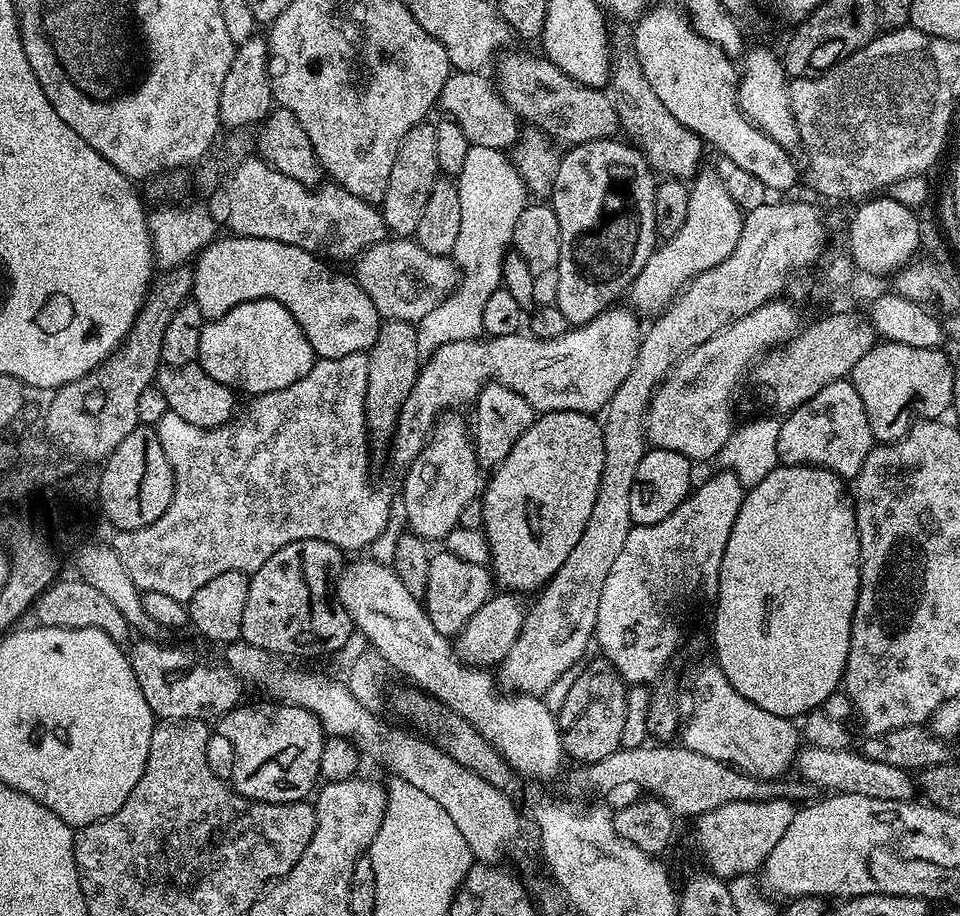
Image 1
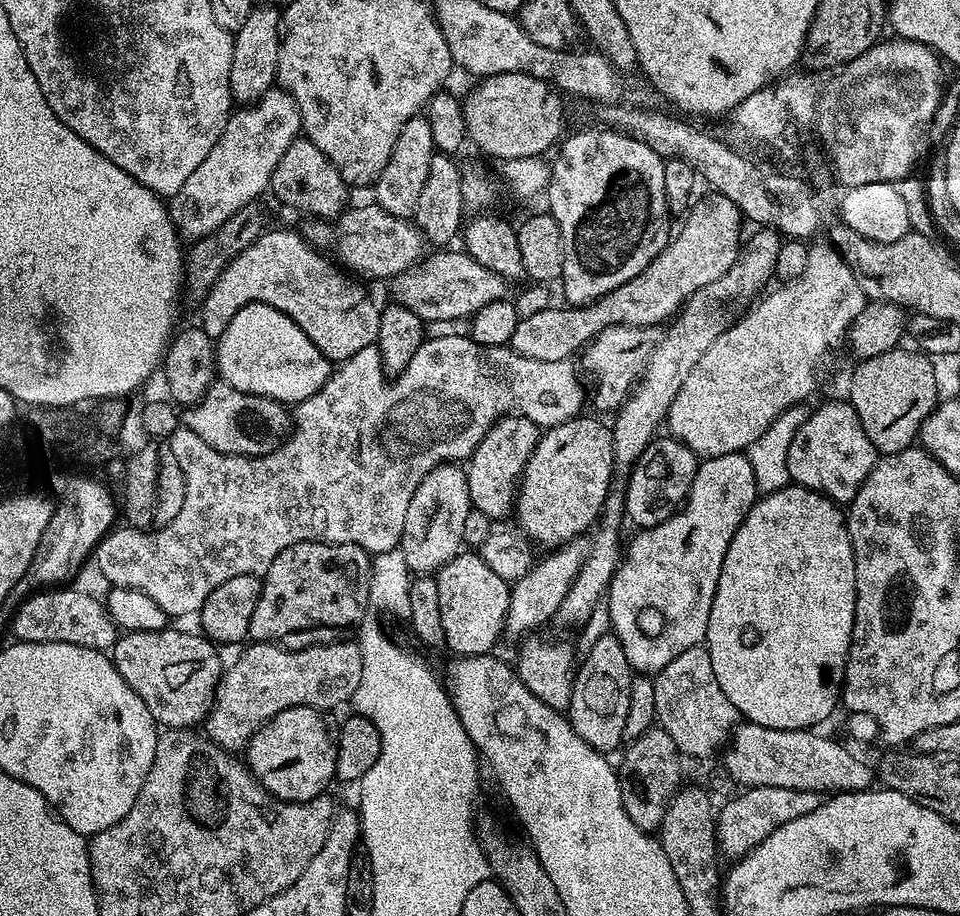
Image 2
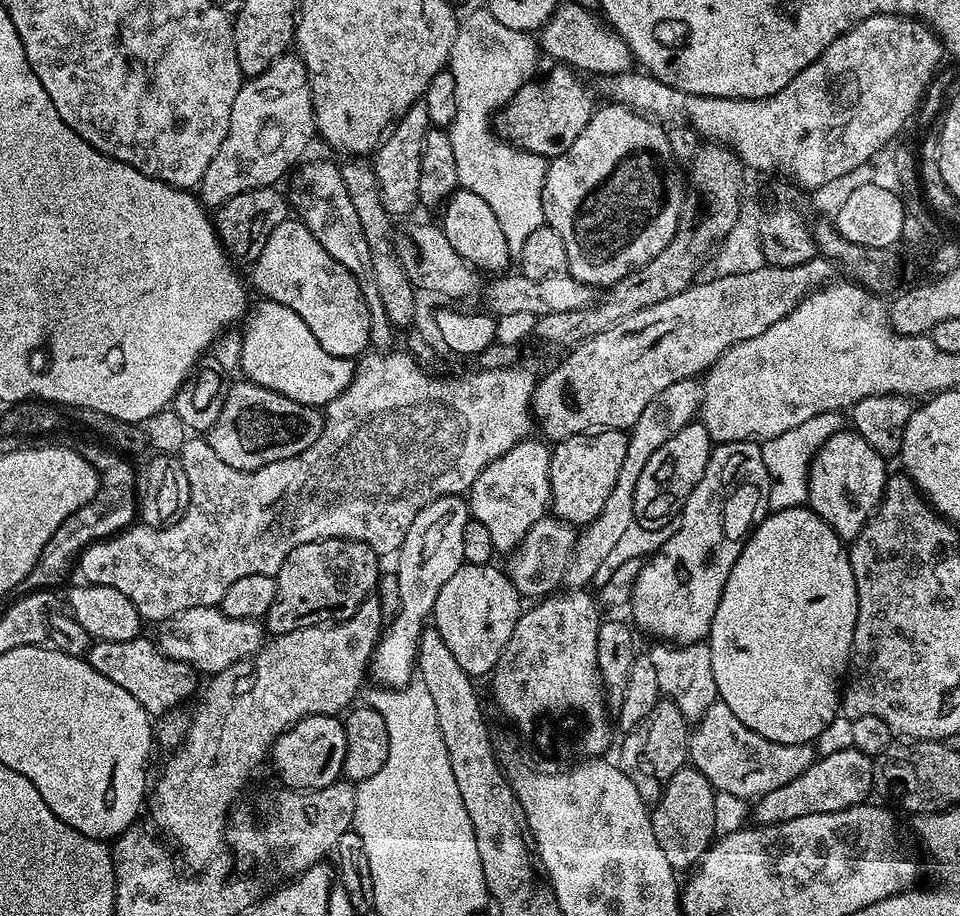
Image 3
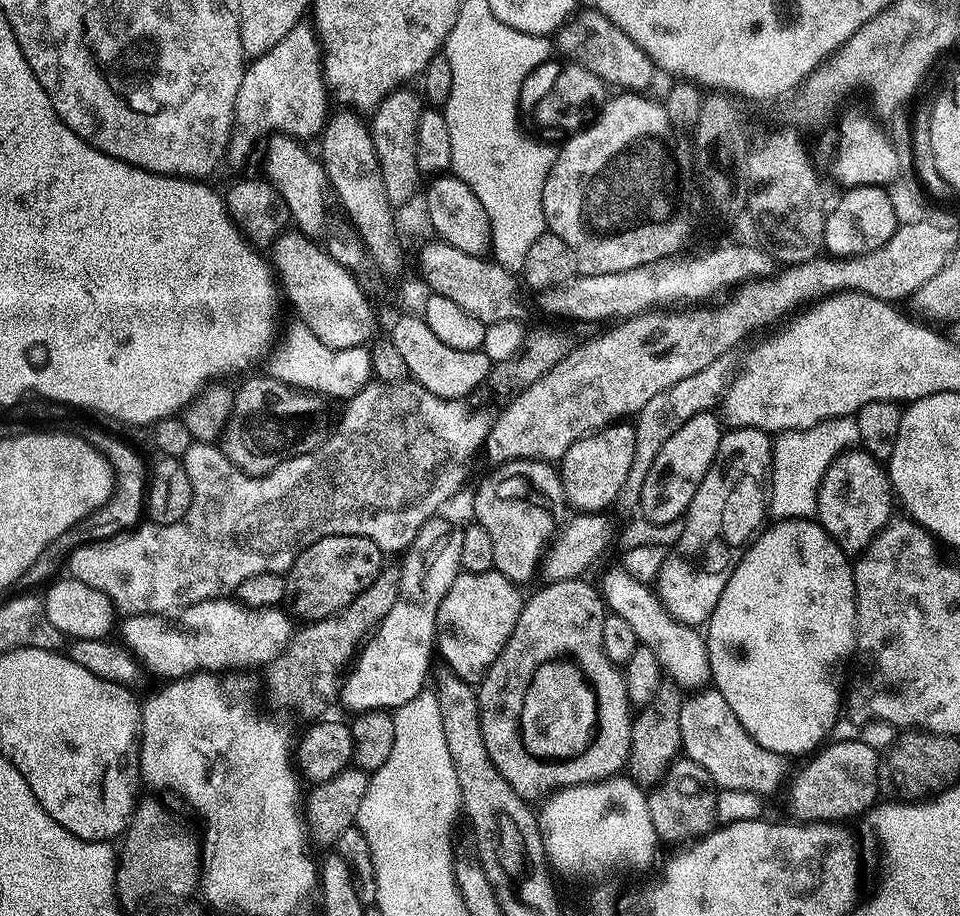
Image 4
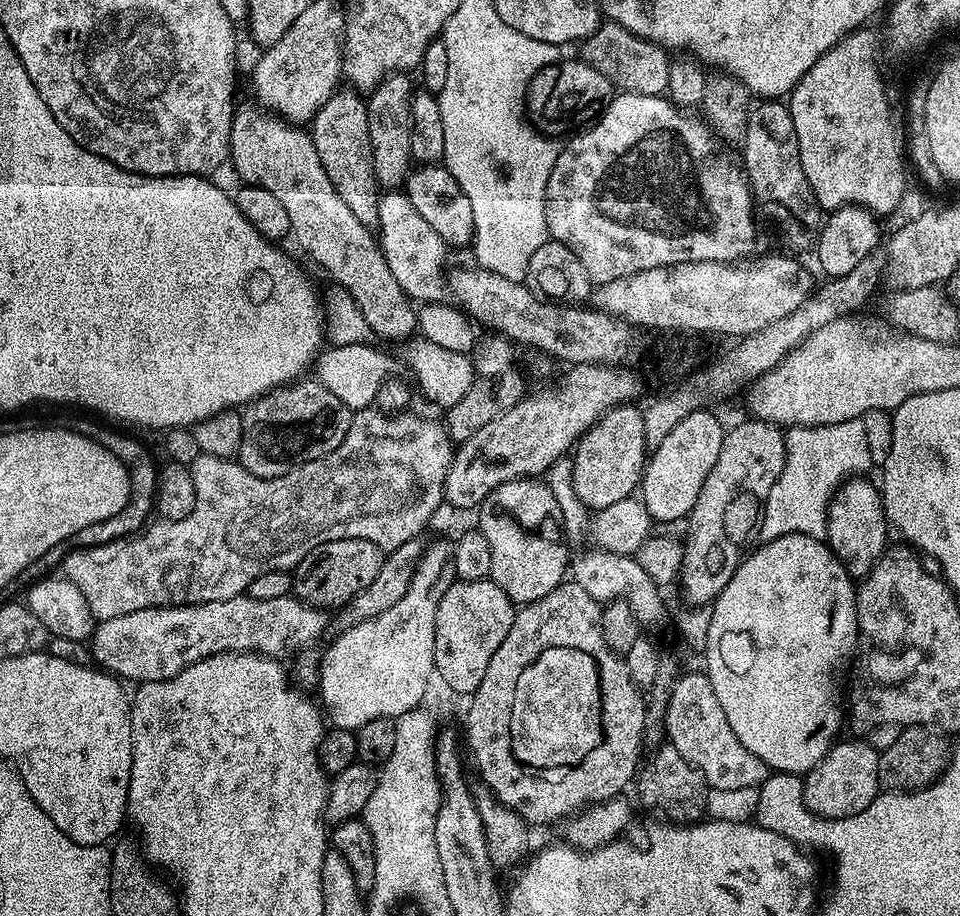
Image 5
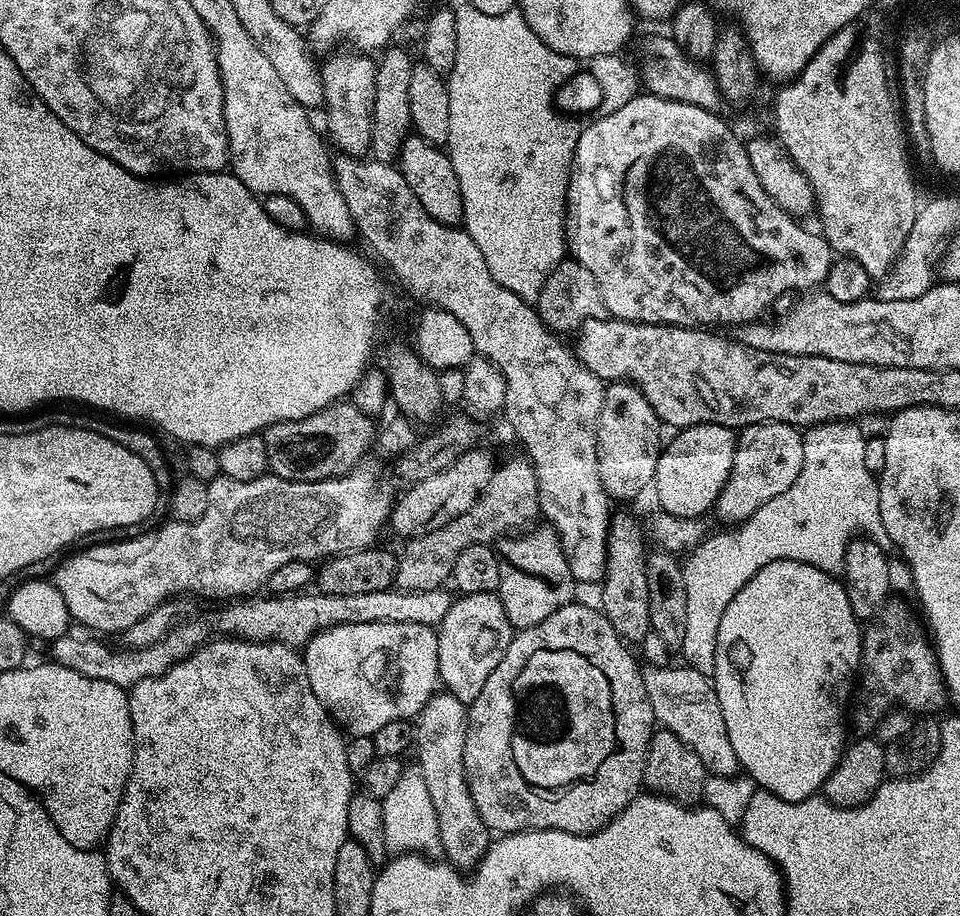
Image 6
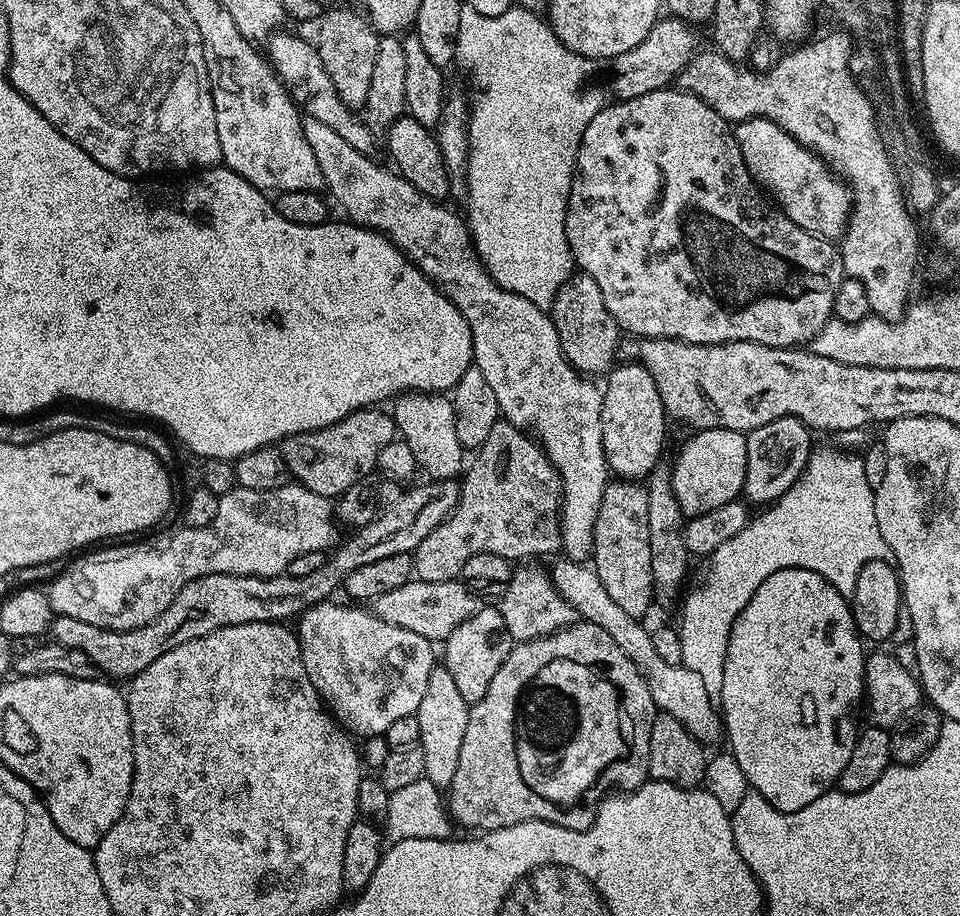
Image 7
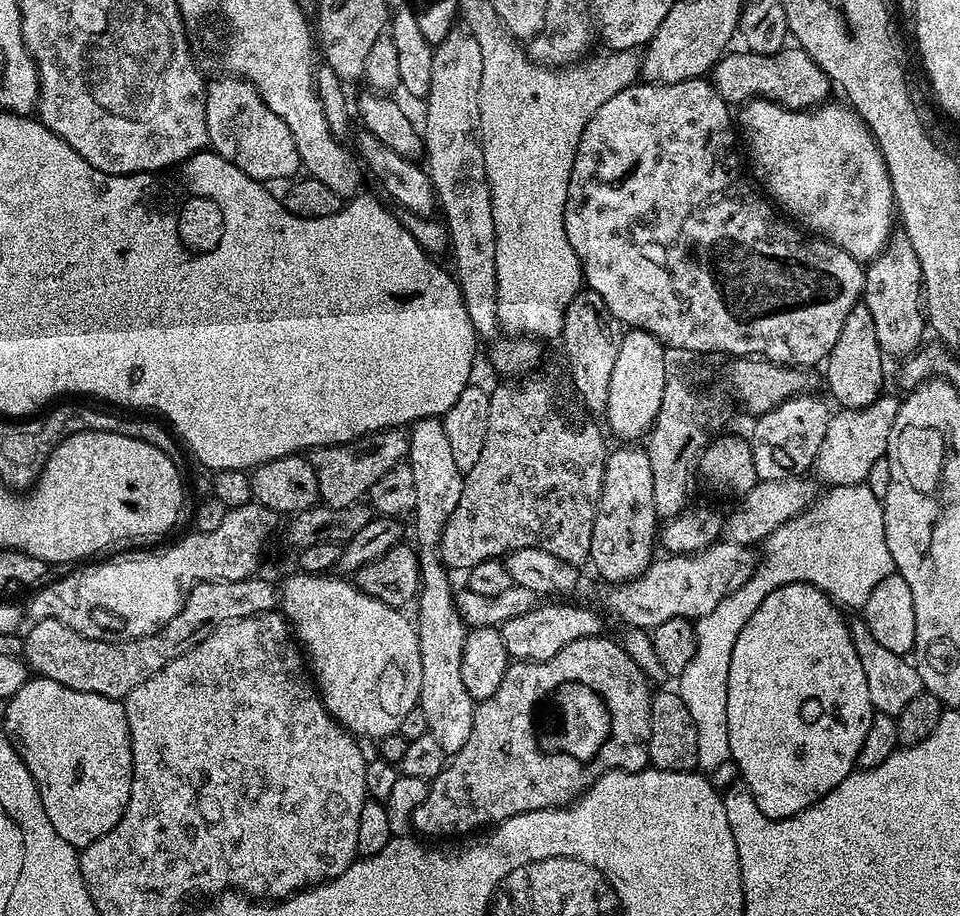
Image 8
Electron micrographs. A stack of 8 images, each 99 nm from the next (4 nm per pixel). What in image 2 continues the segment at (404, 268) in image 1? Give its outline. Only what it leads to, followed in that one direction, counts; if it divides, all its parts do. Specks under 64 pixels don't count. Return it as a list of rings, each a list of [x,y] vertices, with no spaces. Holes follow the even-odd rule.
[[[436,250],[425,255],[420,263],[393,276],[391,299],[395,303],[406,306],[406,310],[414,310],[418,318],[426,322],[434,320],[464,320],[476,315],[482,306],[490,302],[498,302],[509,295],[509,285],[494,270],[486,270],[473,256],[463,250]]]

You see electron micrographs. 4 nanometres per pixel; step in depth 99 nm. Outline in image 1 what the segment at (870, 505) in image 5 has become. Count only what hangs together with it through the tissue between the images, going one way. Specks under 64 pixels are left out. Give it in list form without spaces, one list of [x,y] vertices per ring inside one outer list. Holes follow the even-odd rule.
[[[851,379],[835,380],[830,382],[830,386],[822,386],[822,390],[814,394],[814,398],[791,409],[785,416],[788,417],[780,420],[778,432],[780,464],[814,464],[837,472],[841,478],[855,478],[862,470],[862,462],[866,462],[866,454],[870,454],[874,446],[874,437],[866,418],[866,406],[862,406],[862,398],[858,398],[858,390],[854,390]]]

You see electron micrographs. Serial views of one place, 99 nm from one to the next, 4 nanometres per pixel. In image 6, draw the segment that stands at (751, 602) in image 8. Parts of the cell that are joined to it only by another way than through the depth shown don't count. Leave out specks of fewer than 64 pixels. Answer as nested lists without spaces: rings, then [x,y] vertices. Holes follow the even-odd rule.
[[[833,422],[817,424],[803,433],[802,470],[798,470],[798,478],[778,498],[770,498],[766,506],[739,525],[737,532],[720,532],[709,535],[704,543],[687,553],[684,565],[684,581],[686,582],[686,638],[682,655],[685,656],[687,667],[698,670],[706,677],[711,677],[714,670],[714,650],[718,642],[718,626],[722,622],[722,614],[726,606],[766,566],[775,560],[798,560],[806,562],[833,574],[844,571],[844,559],[849,544],[857,539],[858,534],[874,539],[883,549],[891,547],[891,540],[885,533],[881,521],[880,486],[875,473],[866,467],[865,433],[856,429],[852,422]]]

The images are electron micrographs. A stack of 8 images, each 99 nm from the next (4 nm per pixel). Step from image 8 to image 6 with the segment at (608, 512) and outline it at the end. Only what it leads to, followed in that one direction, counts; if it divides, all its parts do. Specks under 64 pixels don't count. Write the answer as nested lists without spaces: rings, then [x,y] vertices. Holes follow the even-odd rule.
[[[617,511],[608,521],[608,567],[604,574],[599,607],[614,630],[626,642],[639,642],[652,631],[650,586],[646,582],[644,558],[646,536],[639,519],[628,512]]]

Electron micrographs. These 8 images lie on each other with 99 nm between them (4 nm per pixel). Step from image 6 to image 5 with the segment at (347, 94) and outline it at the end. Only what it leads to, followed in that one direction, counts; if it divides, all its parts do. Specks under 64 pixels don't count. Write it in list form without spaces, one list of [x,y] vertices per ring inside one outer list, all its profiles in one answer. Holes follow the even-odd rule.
[[[337,90],[333,92],[332,97],[316,111],[316,117],[310,121],[310,135],[314,142],[314,148],[318,150],[318,156],[322,158],[322,166],[329,175],[330,182],[334,182],[334,190],[338,190],[342,202],[346,202],[346,206],[350,206],[350,211],[354,214],[354,218],[358,218],[358,222],[372,226],[379,221],[378,210],[382,206],[382,200],[380,200],[382,189],[376,183],[374,174],[374,154],[370,146],[368,106],[365,97],[359,91],[351,91]]]

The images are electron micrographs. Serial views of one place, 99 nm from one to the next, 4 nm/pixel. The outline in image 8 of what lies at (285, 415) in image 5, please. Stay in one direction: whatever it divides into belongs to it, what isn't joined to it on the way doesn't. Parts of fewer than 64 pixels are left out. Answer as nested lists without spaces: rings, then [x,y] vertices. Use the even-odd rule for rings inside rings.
[[[400,430],[370,432],[349,444],[331,444],[315,449],[310,456],[317,475],[319,499],[328,507],[350,507],[361,503],[383,475],[403,465],[407,459],[408,437]]]

